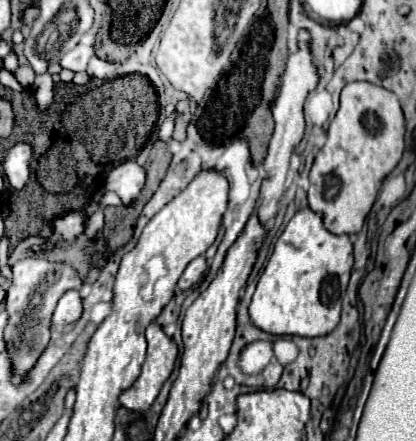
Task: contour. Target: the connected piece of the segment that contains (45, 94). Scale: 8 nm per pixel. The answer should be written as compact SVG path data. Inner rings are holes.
M49 73L38 74L35 77L32 90L34 90L34 96L36 96L38 108L44 112L52 104L52 100L54 100L54 82L52 82L52 76Z

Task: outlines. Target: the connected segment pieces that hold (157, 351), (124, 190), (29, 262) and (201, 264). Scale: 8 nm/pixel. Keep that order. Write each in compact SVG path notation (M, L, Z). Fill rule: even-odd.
M152 322L146 328L146 340L148 340L148 352L142 366L142 374L132 384L132 388L120 394L120 404L136 412L144 412L152 406L162 384L172 374L178 358L178 346L174 344L172 338L168 338L162 332L162 328L156 322Z
M128 160L114 167L105 182L105 188L114 189L123 199L124 206L130 206L138 198L142 186L144 186L144 170L134 160Z
M26 258L18 260L12 266L12 286L8 288L6 296L6 312L8 312L8 326L4 330L4 342L8 350L8 358L12 364L12 384L20 386L28 380L28 374L36 366L38 358L50 344L50 318L54 314L54 308L60 300L60 296L66 290L80 288L82 282L74 268L50 262L46 258Z
M198 256L198 258L194 258L190 264L188 264L188 268L184 270L184 274L180 276L180 280L178 280L178 290L188 290L188 288L192 288L200 278L202 278L202 274L206 272L206 258L204 256Z

